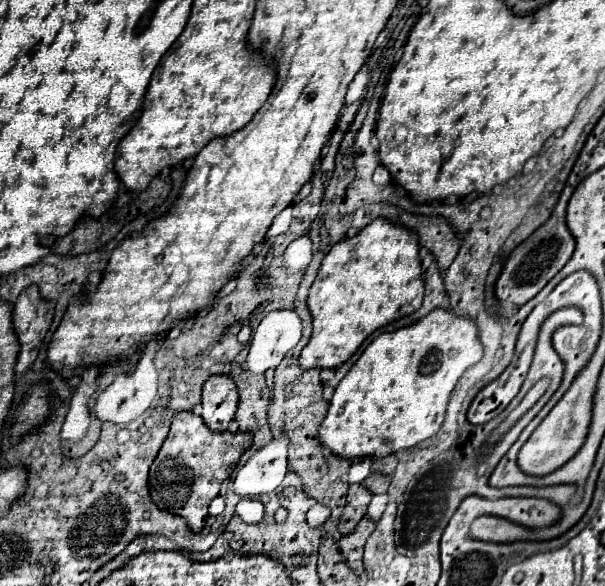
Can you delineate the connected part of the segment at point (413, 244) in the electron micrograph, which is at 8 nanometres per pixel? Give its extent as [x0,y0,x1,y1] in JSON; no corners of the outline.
[300,218,424,370]

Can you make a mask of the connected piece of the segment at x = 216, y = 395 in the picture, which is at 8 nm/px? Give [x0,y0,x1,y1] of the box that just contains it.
[202,376,238,432]

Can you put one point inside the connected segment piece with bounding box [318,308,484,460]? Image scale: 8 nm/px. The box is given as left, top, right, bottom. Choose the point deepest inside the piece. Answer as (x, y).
(395, 396)

